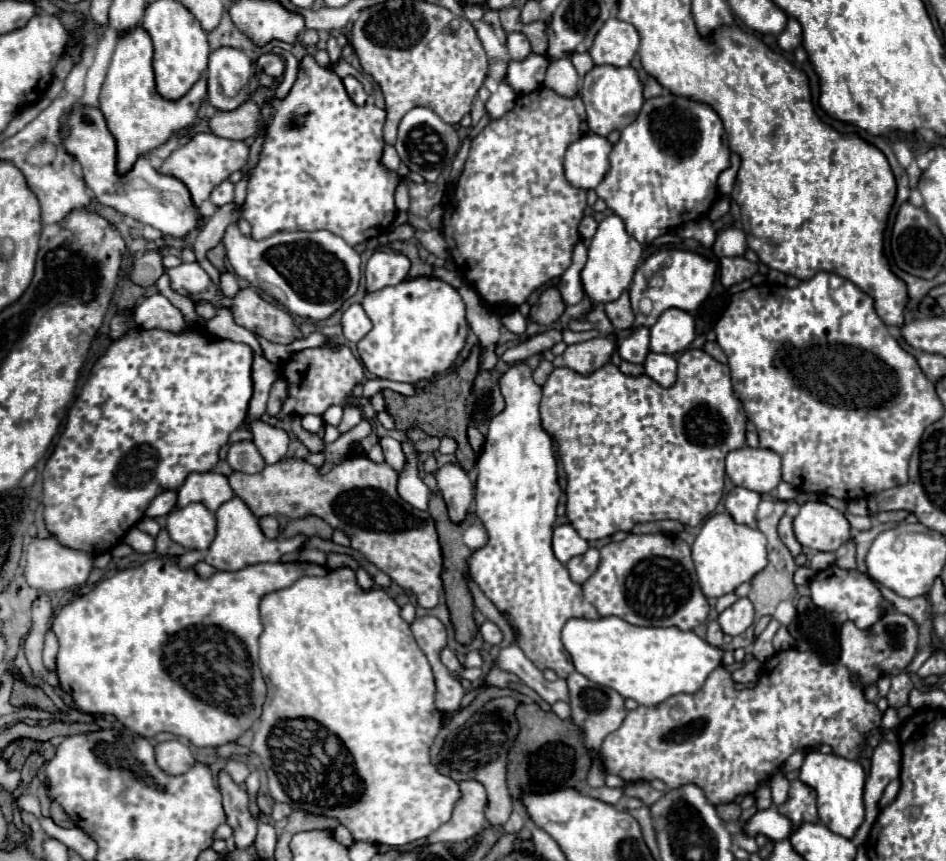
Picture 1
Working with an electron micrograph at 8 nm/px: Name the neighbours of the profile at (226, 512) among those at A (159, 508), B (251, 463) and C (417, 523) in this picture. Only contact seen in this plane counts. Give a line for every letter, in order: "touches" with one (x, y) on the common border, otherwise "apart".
A: apart
B: apart
C: touches (247, 506)

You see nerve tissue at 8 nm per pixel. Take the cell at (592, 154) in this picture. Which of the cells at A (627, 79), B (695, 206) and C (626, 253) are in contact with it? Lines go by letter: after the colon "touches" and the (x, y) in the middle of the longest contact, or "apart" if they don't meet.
A: touches (597, 134)
B: touches (606, 169)
C: apart

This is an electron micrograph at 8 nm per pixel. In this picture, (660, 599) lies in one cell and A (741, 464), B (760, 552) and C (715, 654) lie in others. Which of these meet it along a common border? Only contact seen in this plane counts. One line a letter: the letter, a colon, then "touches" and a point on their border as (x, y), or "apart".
A: apart
B: touches (696, 573)
C: touches (648, 626)

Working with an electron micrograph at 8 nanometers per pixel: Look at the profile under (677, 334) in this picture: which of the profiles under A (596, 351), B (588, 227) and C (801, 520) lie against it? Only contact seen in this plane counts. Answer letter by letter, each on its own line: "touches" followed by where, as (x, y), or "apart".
A: apart
B: apart
C: apart

